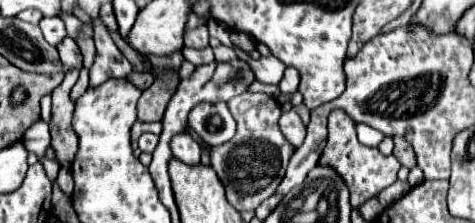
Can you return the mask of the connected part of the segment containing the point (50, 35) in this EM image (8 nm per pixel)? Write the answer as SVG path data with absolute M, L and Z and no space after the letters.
M44 17L40 21L40 29L50 45L58 45L66 35L66 27L60 25L60 17Z

